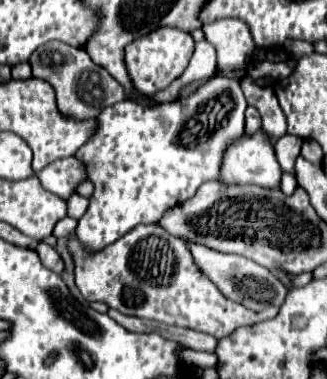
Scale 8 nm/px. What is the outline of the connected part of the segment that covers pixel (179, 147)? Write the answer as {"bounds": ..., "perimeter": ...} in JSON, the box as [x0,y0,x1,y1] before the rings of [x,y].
{"bounds":[75,78,247,250],"perimeter":[[[209,78],[195,92],[173,102],[143,106],[125,100],[105,108],[97,116],[95,134],[79,148],[79,152],[75,152],[75,158],[83,162],[87,178],[95,186],[87,212],[77,220],[77,238],[89,250],[101,250],[125,236],[131,228],[139,224],[155,224],[169,208],[189,200],[207,178],[219,176],[225,150],[245,132],[245,108],[247,102],[239,80],[229,78]]]}

